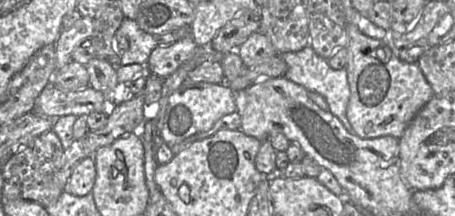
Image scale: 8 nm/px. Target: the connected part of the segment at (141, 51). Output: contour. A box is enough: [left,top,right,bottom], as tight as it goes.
[118,17,157,65]

